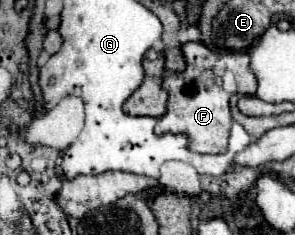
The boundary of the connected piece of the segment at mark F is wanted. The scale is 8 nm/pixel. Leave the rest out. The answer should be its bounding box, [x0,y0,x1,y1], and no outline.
[154,42,256,154]

